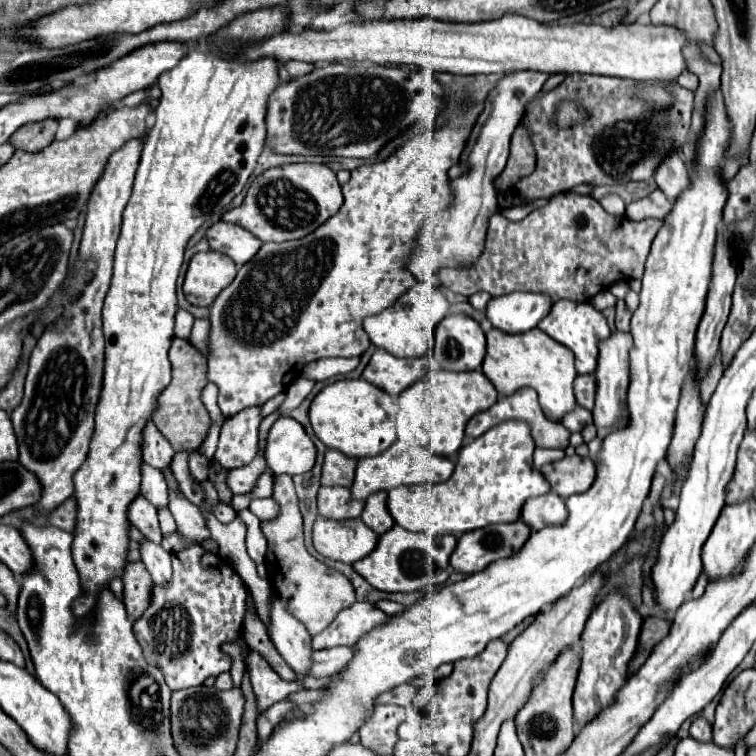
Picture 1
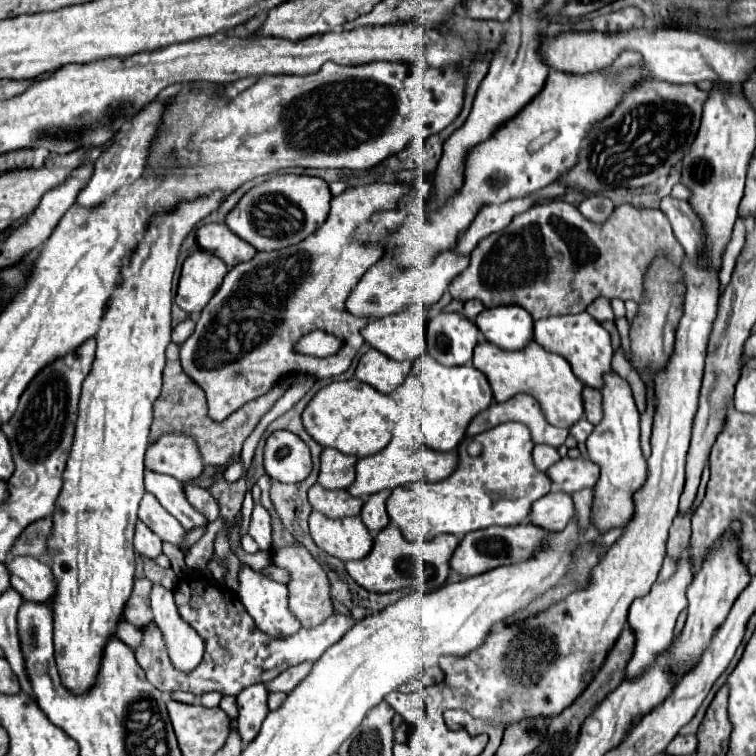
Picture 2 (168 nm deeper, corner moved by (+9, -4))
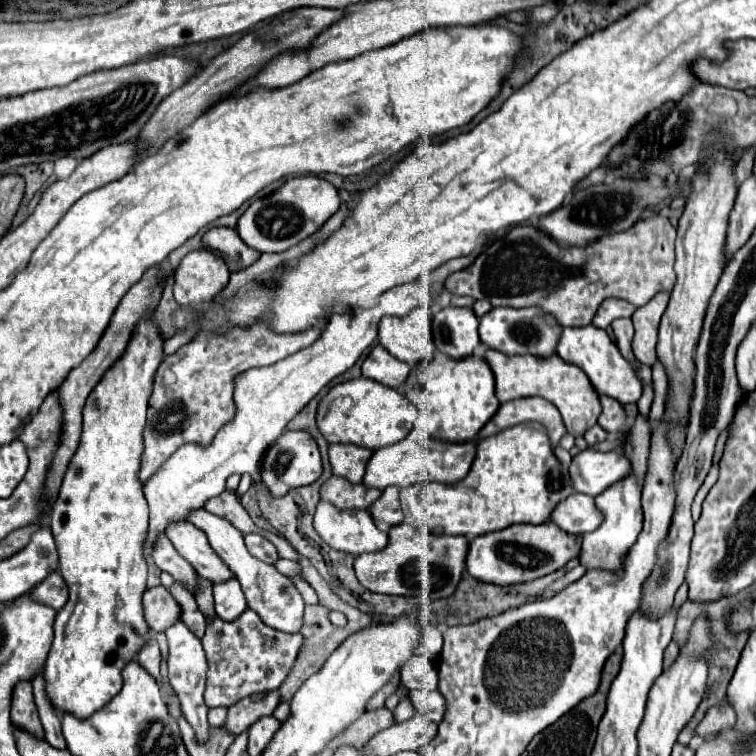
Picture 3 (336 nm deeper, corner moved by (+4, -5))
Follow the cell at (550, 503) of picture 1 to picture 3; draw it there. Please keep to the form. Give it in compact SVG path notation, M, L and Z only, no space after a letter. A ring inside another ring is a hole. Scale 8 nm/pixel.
M571 494L559 502L551 514L551 520L569 534L587 534L599 528L603 514L595 508L595 500L587 494Z

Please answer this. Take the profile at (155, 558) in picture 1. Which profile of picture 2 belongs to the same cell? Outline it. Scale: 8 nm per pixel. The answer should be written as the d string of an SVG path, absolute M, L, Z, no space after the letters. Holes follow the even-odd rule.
M160 583L152 585L150 593L154 621L166 637L168 653L176 669L192 671L204 655L204 641L200 635L180 619L172 591L162 587Z

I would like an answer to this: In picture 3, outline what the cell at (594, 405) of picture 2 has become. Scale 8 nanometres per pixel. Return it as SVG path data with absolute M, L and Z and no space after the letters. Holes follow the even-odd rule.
M601 396L601 406L603 412L599 416L599 426L609 434L627 434L629 424L627 424L627 414L623 404L619 404L609 396Z

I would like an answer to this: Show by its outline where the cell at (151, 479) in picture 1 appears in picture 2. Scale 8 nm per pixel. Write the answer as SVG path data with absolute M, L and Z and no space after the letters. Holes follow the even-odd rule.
M144 493L140 509L138 509L138 517L162 539L162 541L170 541L174 545L180 545L182 537L184 537L184 527L180 525L178 519L174 519L152 493Z

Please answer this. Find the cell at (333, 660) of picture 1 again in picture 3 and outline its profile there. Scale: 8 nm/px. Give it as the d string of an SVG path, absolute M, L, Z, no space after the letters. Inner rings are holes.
M277 690L271 694L255 694L255 696L249 696L247 700L239 700L235 706L227 710L227 720L223 722L223 728L231 736L239 736L255 720L259 720L259 716L271 716L277 704L279 704Z

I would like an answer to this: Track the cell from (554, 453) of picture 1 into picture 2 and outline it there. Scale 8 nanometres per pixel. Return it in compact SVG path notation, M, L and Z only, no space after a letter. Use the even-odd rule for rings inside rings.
M536 445L532 451L532 459L534 459L534 465L538 467L538 471L546 471L550 465L560 461L560 455L556 449L552 449L548 445Z

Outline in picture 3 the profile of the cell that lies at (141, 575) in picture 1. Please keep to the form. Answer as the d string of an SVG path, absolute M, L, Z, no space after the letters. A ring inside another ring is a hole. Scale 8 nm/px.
M163 586L151 588L143 596L145 606L145 620L153 632L163 632L169 628L169 624L175 624L175 620L181 618L181 608L171 596L171 592Z

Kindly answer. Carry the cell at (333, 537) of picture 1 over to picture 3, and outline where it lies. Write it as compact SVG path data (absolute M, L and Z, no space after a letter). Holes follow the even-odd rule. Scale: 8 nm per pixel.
M321 500L317 510L315 510L315 520L313 520L315 530L319 532L319 536L335 550L343 550L349 552L353 556L365 554L365 552L377 552L383 546L387 546L387 532L381 532L373 518L369 516L369 510L341 510L337 512L335 506L331 506L329 502Z

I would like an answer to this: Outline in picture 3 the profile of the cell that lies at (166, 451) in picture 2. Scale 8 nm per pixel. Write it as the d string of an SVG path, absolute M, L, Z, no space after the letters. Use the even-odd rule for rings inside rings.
M255 324L249 330L233 328L227 336L209 336L203 332L189 344L181 346L175 354L165 356L153 378L153 392L147 408L147 424L143 430L143 460L139 480L151 478L161 464L179 448L179 444L199 442L207 444L215 432L235 414L233 390L235 376L247 368L271 366L301 348L311 346L321 328L311 328L297 334L275 334L265 324Z

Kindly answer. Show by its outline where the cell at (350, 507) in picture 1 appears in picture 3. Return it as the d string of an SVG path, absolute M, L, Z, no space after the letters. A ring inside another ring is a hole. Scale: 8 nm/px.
M331 476L321 486L321 500L327 500L343 510L355 510L355 508L369 508L377 498L381 490L365 488L363 484L351 484L349 480L343 480L339 476Z

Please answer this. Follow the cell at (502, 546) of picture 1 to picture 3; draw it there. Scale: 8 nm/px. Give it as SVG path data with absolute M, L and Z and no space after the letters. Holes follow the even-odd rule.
M545 522L539 526L515 524L499 532L489 532L487 536L477 536L469 544L467 572L481 582L511 586L519 582L531 582L563 568L569 560L579 556L579 550L579 536L559 530L555 522Z

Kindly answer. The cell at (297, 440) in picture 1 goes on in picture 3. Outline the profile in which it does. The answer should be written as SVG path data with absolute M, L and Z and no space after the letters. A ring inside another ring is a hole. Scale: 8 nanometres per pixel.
M285 430L275 444L271 444L263 456L261 464L261 480L273 498L285 496L293 488L301 488L305 484L313 484L323 474L321 454L315 438L305 430Z

